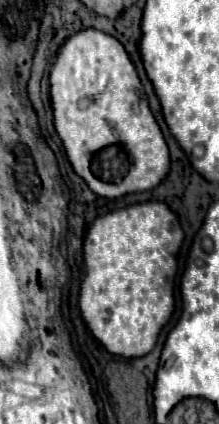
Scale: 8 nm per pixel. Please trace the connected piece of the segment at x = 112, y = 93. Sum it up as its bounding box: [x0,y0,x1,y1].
[49,28,169,198]

